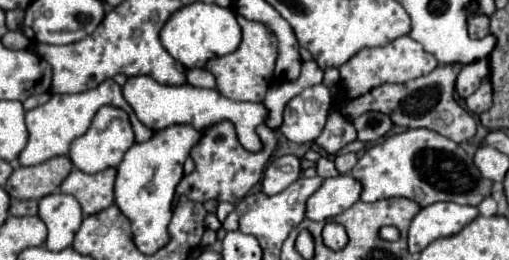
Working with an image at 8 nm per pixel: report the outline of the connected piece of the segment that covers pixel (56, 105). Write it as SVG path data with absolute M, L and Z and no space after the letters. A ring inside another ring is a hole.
M107 79L101 85L97 85L95 89L89 89L89 91L83 91L83 93L75 93L75 95L51 95L51 99L45 105L39 105L39 107L27 111L25 113L25 123L27 123L27 131L29 131L29 143L21 151L21 155L17 159L19 165L39 165L39 163L43 163L43 161L47 161L51 157L67 155L71 141L77 139L77 137L81 137L89 129L91 119L95 117L97 109L103 107L103 105L113 105L113 107L119 107L119 109L123 109L123 111L129 113L129 119L131 119L137 143L147 141L147 139L153 137L153 131L147 129L135 117L131 105L123 99L121 87L113 79Z

